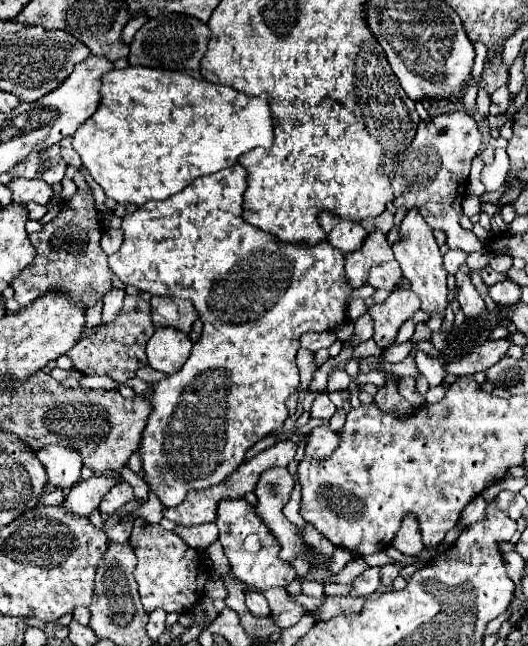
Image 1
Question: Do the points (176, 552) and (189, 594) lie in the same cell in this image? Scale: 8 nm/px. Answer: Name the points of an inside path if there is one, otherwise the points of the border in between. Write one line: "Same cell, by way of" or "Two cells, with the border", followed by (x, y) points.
Same cell, by way of (177, 581)

